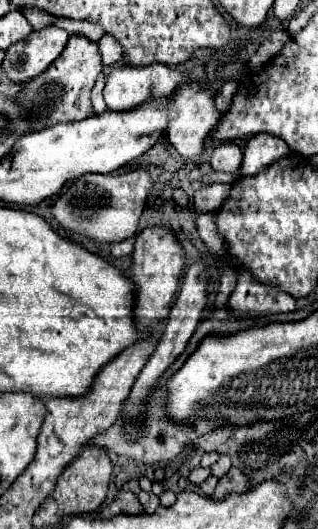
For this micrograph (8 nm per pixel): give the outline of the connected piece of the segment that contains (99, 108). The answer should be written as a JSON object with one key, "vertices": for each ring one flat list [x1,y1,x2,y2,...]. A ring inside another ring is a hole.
{"vertices":[[106,70,98,76,98,80,96,80,94,88,92,88,92,106,94,106,94,112,96,112,96,114,104,114,104,112,108,110,106,104,104,104,104,98,102,98,102,88,104,88,104,84,106,84]]}

